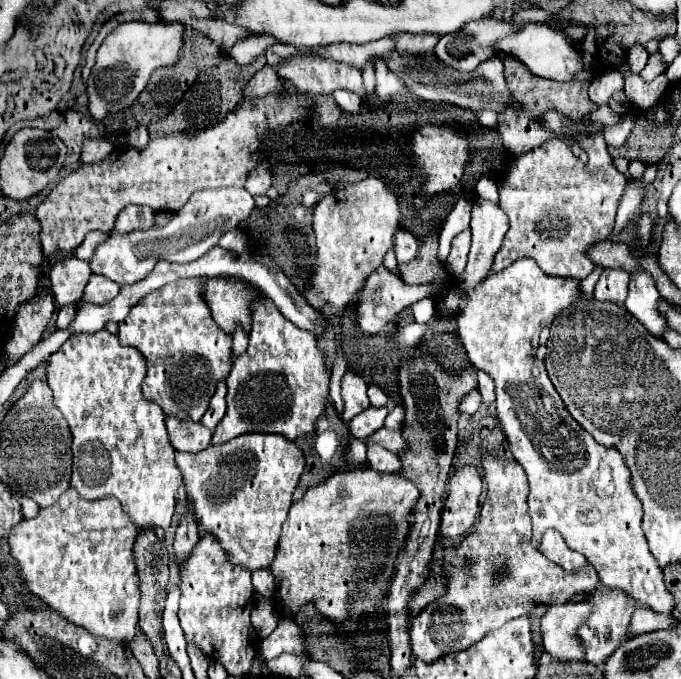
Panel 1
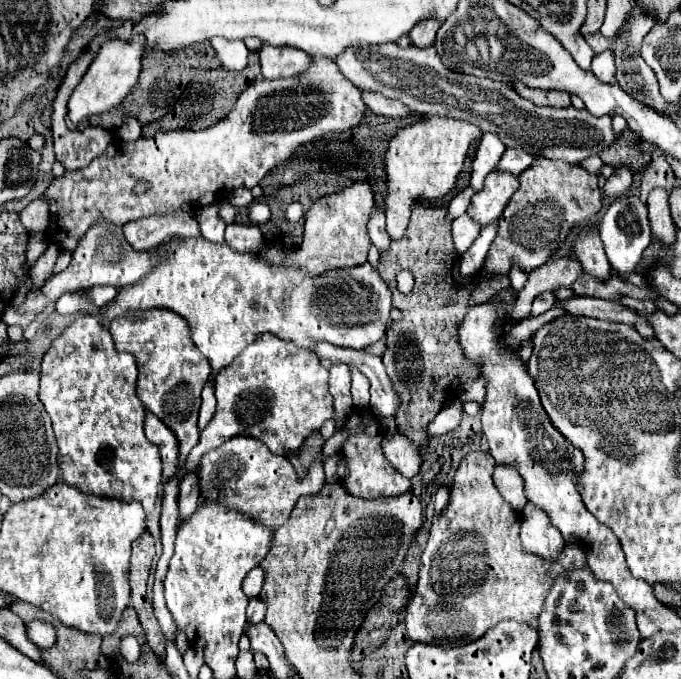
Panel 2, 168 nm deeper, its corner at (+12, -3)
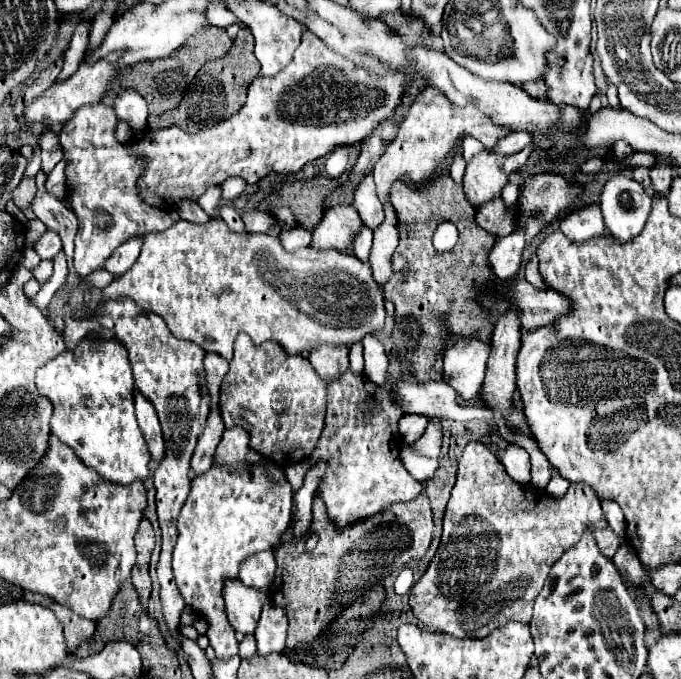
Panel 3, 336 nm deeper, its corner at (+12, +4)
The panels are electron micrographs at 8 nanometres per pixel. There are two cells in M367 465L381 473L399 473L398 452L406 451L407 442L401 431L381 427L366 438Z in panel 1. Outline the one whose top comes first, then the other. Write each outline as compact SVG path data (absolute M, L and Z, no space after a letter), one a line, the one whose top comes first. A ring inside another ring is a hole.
M381 427L377 432L371 433L366 438L366 441L376 442L391 453L403 452L407 448L407 442L403 438L401 431L392 431L391 429L386 429L386 427Z
M367 442L367 465L381 473L399 473L401 468L397 453L391 453L376 442Z

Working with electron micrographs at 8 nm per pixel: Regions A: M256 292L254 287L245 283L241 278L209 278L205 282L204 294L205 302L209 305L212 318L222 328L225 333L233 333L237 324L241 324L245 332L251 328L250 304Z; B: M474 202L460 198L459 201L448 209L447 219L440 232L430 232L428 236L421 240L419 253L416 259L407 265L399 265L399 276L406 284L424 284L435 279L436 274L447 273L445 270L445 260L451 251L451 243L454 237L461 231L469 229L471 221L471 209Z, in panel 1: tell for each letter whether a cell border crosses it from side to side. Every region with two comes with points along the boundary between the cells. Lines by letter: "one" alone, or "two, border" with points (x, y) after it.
A: one
B: two, border (439, 232), (437, 236), (436, 257), (443, 263)

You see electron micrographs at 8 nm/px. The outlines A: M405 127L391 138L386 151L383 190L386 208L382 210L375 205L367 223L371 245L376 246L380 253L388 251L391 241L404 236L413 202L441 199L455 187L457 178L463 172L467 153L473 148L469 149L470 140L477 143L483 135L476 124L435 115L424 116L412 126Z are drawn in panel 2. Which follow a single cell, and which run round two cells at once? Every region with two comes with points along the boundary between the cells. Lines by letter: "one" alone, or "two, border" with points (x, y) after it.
A: two, border (385, 210), (384, 226), (391, 240)

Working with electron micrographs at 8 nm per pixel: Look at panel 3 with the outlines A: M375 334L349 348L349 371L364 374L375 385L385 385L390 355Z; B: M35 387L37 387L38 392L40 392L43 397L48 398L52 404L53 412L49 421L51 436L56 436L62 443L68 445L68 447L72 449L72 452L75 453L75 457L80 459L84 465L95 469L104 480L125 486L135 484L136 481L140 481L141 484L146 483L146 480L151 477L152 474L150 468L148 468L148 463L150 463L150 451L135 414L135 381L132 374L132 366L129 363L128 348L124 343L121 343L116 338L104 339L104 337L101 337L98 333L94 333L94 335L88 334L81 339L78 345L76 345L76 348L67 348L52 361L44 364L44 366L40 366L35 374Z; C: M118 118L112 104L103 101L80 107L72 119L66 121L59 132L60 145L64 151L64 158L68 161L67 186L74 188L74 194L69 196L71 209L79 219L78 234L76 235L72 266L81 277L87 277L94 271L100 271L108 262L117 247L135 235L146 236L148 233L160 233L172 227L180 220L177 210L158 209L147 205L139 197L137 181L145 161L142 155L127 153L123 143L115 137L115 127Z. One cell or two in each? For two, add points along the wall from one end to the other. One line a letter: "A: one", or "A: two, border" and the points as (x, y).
A: two, border (361, 341), (364, 362), (363, 373)
B: one
C: one

